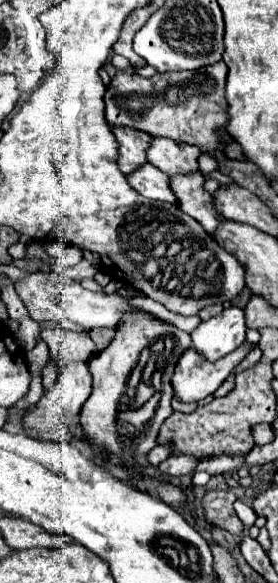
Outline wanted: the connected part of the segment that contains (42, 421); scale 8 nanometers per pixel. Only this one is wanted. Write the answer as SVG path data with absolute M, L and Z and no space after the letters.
M70 361L66 363L52 389L44 389L42 399L36 403L36 409L30 411L24 417L24 425L30 429L30 433L38 439L46 439L46 441L72 441L72 427L78 423L78 413L84 405L84 401L90 397L92 393L92 375L88 371L88 363L86 361Z

